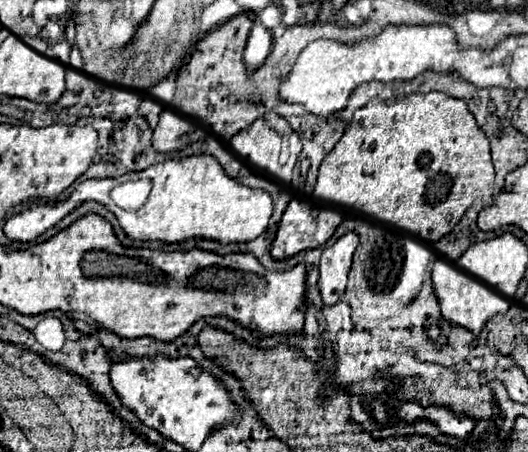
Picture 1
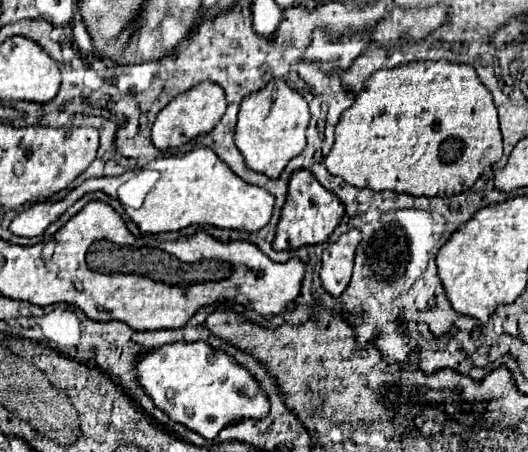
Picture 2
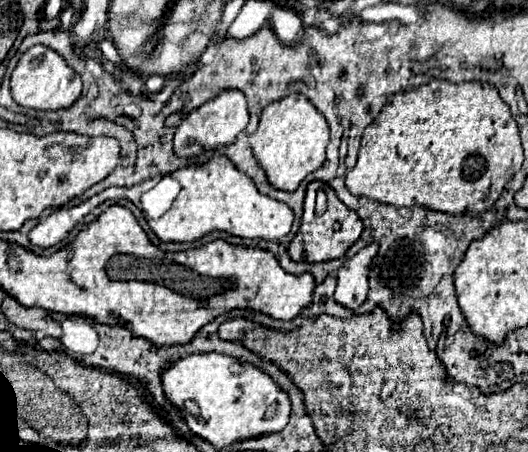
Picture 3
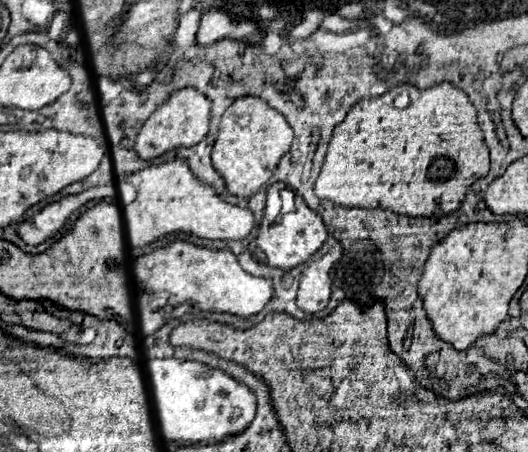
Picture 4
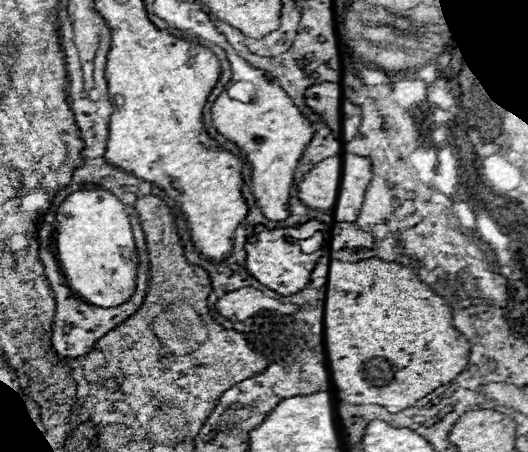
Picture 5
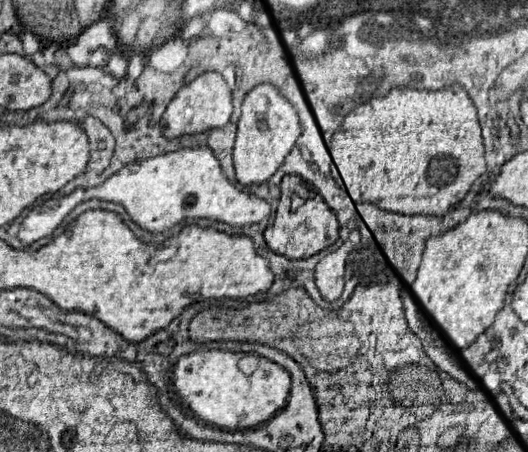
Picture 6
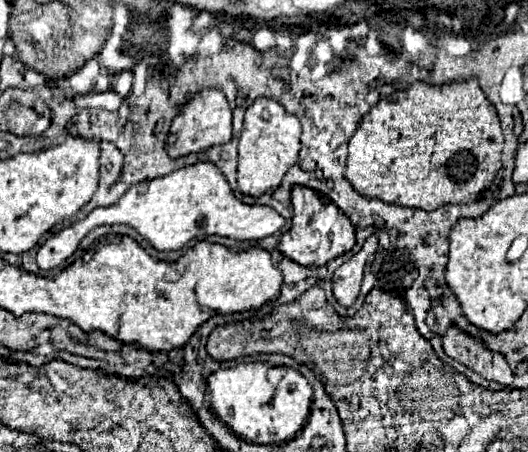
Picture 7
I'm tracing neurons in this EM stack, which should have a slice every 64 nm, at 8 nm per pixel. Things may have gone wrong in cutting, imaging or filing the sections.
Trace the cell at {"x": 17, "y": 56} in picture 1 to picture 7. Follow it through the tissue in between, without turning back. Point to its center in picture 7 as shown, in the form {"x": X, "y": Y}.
{"x": 20, "y": 111}

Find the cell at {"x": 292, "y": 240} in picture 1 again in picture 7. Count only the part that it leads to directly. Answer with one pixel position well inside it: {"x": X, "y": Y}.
{"x": 321, "y": 231}

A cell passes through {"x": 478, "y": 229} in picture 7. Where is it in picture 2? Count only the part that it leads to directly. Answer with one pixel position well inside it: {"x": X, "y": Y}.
{"x": 485, "y": 263}

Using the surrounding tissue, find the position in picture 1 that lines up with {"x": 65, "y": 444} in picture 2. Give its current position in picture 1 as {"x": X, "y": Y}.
{"x": 51, "y": 450}

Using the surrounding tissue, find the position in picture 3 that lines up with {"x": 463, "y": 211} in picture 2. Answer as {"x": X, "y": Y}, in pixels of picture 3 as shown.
{"x": 481, "y": 231}

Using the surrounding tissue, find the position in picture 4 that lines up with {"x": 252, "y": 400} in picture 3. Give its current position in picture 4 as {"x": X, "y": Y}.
{"x": 206, "y": 407}

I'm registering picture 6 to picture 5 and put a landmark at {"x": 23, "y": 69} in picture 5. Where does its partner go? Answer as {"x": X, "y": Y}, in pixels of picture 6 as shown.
{"x": 25, "y": 387}

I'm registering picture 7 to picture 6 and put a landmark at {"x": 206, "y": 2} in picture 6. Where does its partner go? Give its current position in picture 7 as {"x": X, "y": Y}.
{"x": 203, "y": 21}

